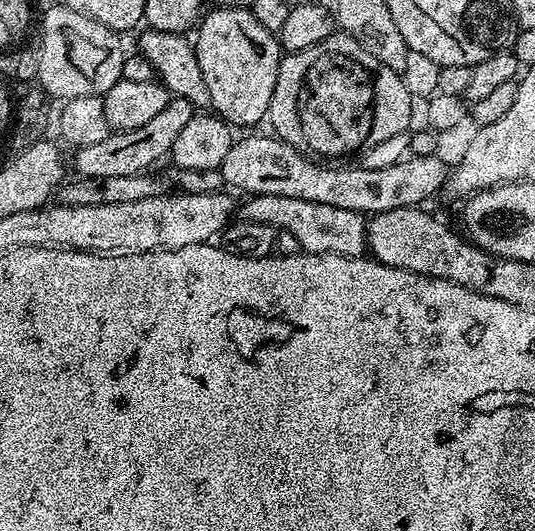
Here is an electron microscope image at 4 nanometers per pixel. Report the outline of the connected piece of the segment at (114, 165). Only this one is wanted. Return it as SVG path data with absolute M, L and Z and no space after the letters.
M170 98L167 109L157 114L147 125L140 129L130 131L114 131L103 141L96 145L76 148L77 171L82 179L102 179L103 177L131 177L150 170L152 163L157 163L161 158L168 156L175 145L175 137L187 126L187 121L195 113L191 101L179 98Z

